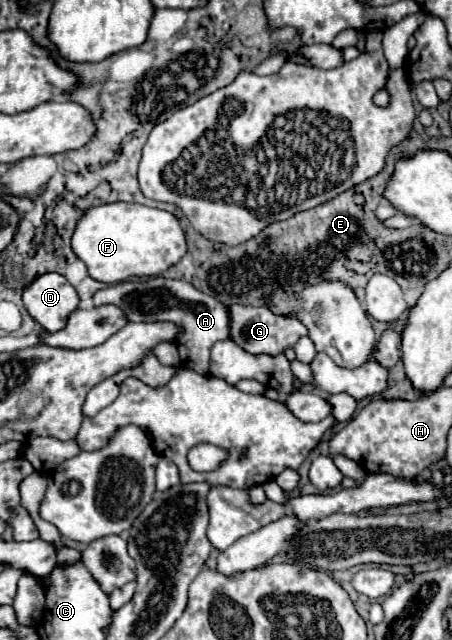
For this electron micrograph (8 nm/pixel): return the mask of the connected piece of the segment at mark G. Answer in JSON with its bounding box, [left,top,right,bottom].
[229,305,307,353]

